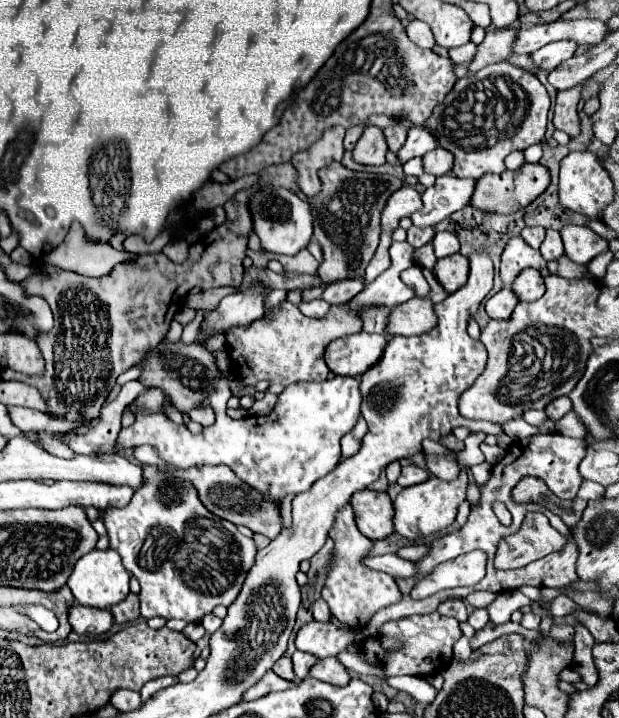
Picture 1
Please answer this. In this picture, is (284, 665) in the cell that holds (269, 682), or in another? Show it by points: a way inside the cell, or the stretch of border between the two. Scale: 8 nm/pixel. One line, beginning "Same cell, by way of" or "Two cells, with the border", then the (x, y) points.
Two cells, with the border (272, 669), (278, 676), (280, 676), (280, 678), (296, 682)

